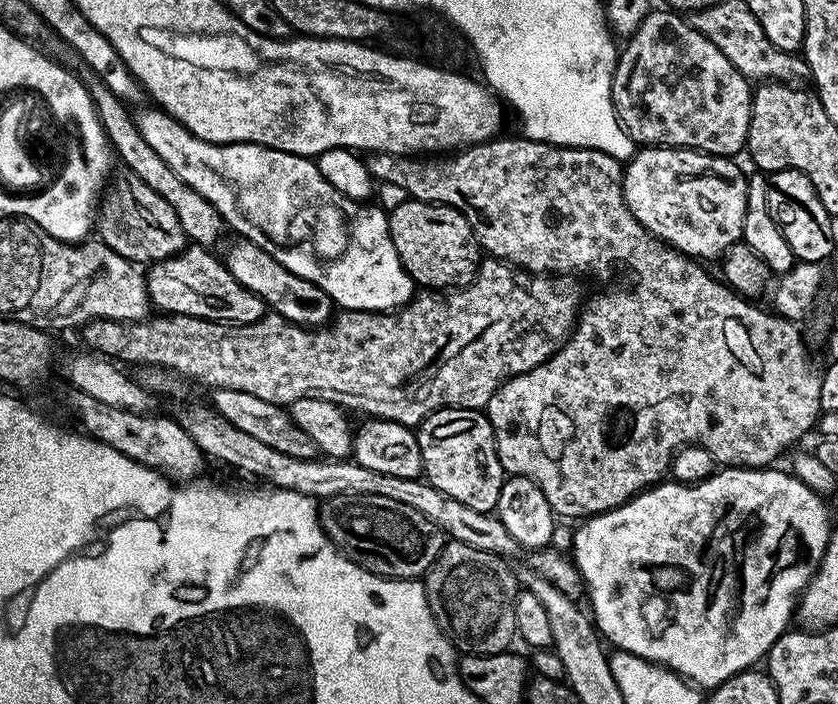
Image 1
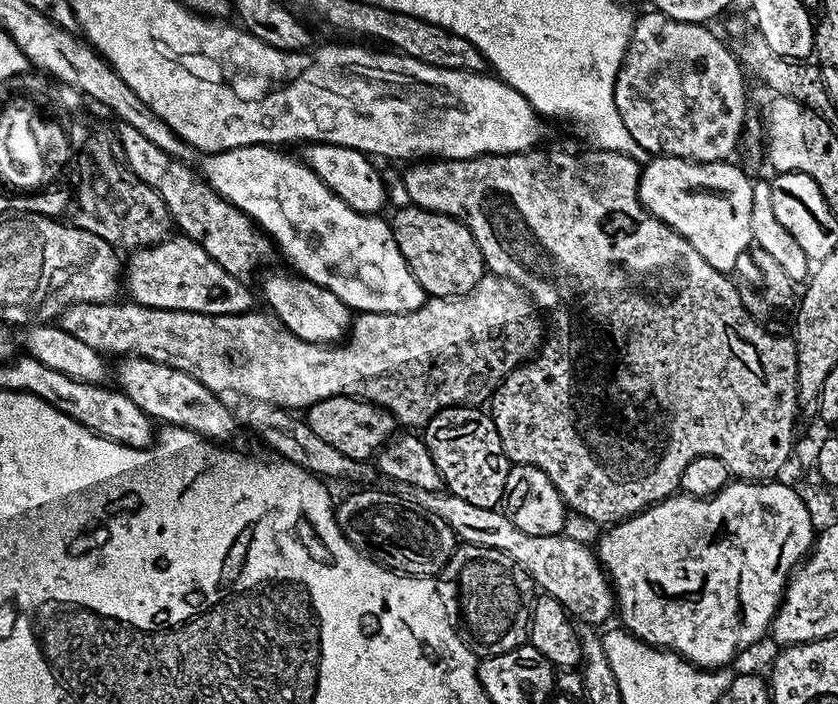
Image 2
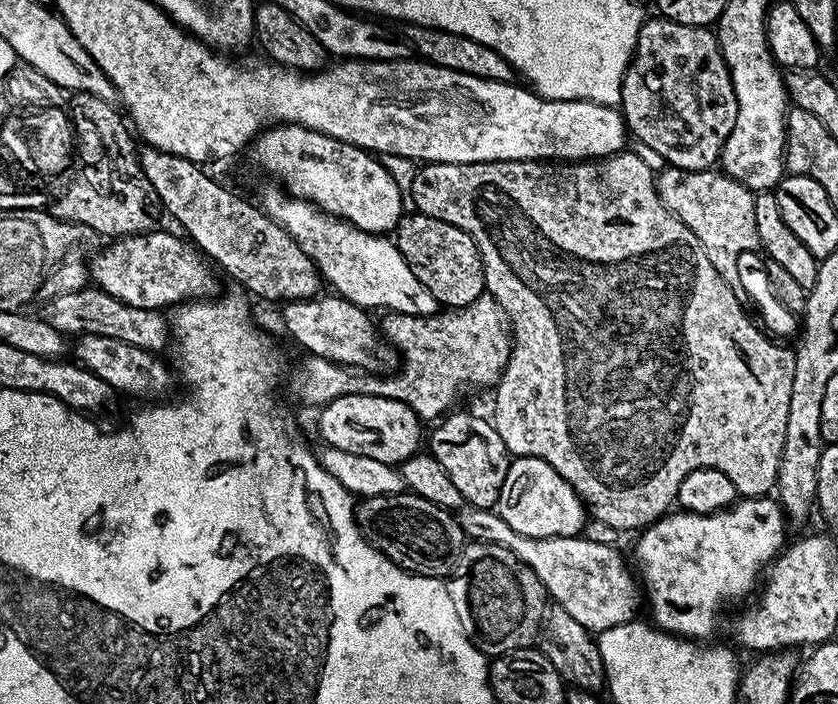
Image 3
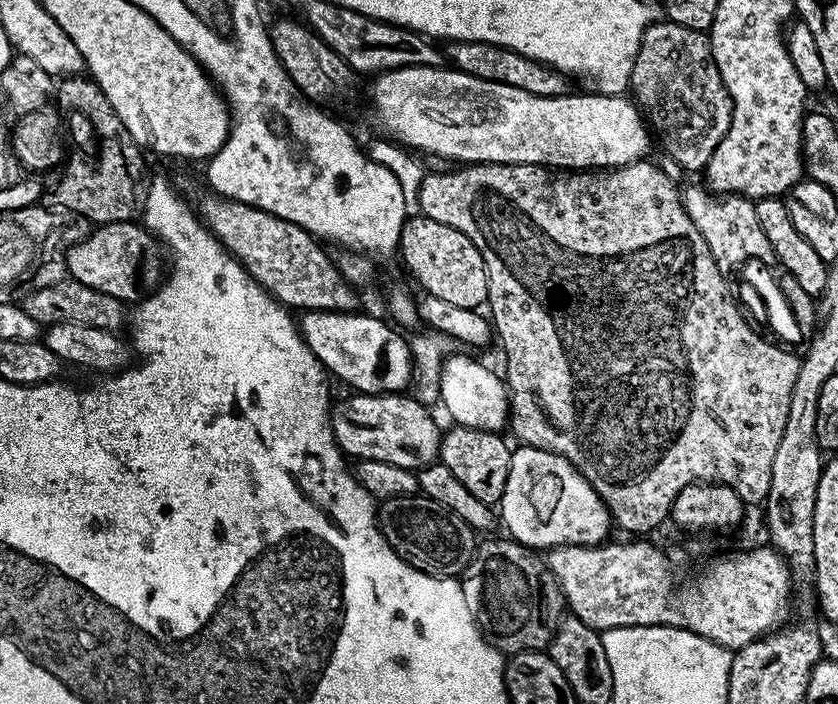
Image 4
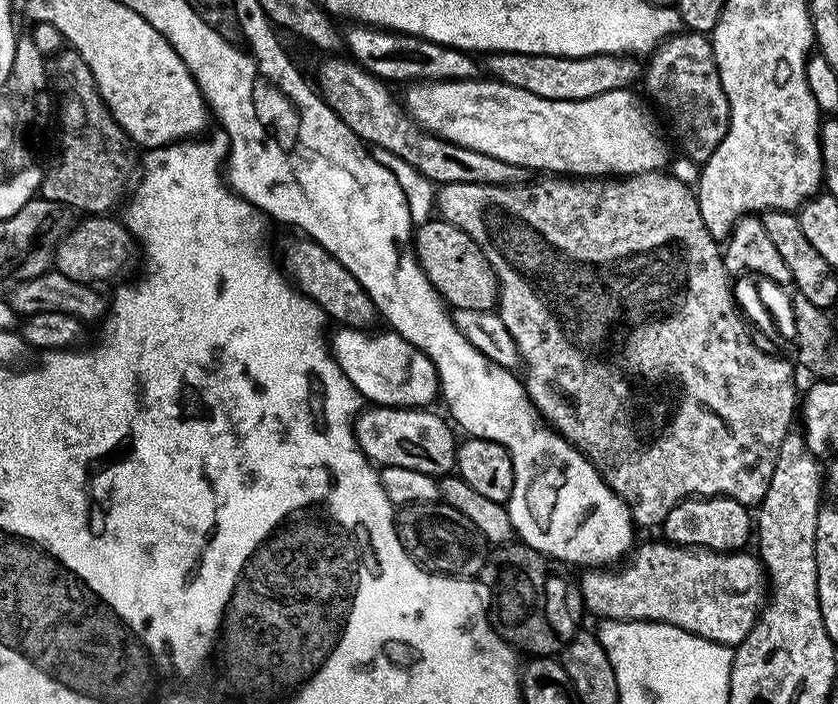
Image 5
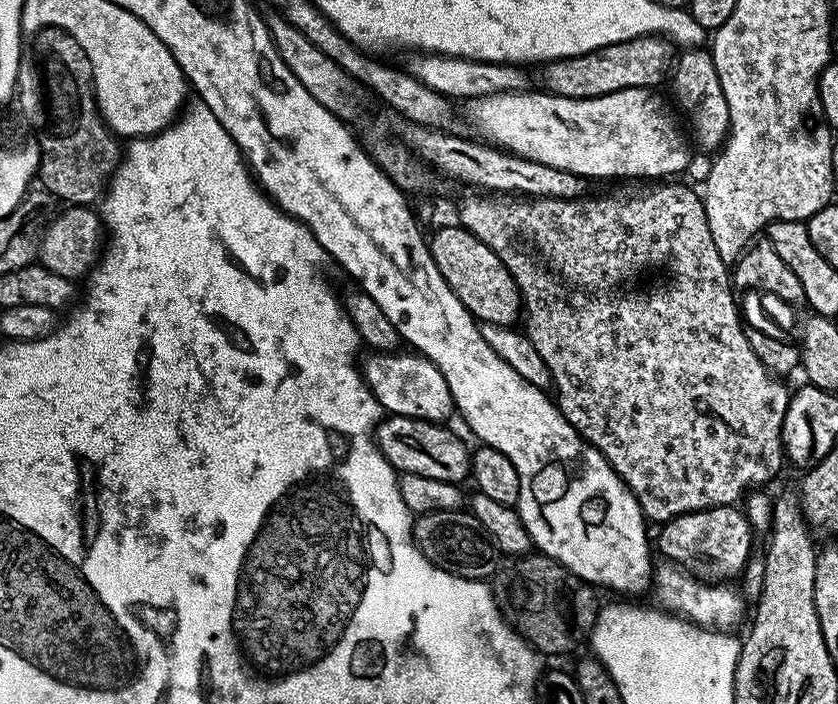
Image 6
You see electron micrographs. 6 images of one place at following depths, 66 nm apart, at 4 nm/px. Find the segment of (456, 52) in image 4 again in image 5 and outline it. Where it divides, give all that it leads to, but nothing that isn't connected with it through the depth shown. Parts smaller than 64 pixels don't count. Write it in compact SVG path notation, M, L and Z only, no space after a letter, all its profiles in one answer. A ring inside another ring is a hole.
M489 52L483 57L482 68L491 79L502 80L510 86L518 86L518 90L526 90L538 98L546 98L554 102L574 102L586 98L598 98L598 94L613 92L619 88L631 89L632 83L642 76L642 64L632 54L602 54L601 56L539 56L525 52Z

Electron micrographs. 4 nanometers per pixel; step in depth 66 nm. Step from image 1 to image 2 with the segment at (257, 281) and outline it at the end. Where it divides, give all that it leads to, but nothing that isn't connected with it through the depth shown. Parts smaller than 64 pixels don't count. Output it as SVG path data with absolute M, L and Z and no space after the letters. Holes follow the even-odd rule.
M299 274L274 276L264 284L264 300L274 315L306 342L335 344L347 337L354 319L353 309L347 308L330 290L304 279Z

